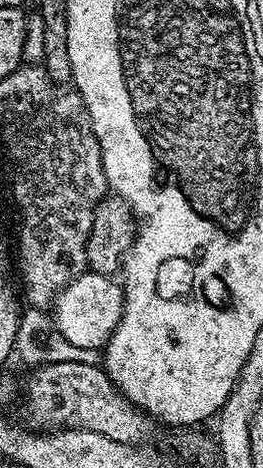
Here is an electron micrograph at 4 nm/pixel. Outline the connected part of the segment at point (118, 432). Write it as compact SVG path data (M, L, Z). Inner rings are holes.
M84 361L60 362L35 367L26 380L25 427L39 433L65 428L83 428L112 438L118 443L145 445L155 421L127 400L110 380L105 367ZM98 366L98 368L97 368Z

